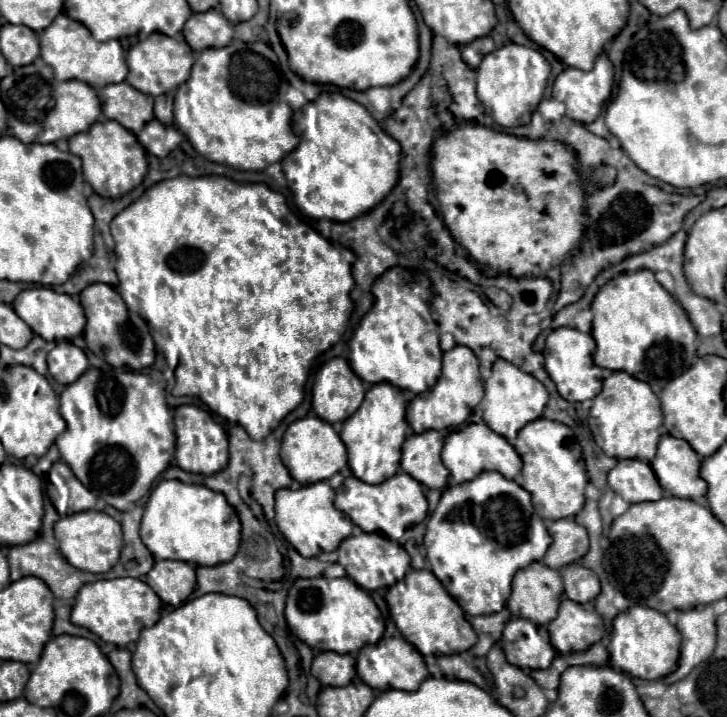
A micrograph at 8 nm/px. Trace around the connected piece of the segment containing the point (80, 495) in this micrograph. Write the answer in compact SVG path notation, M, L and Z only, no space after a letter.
M58 460L54 464L54 468L60 472L60 476L66 480L68 488L70 488L70 512L84 512L84 510L92 510L96 506L96 494L88 492L88 488L84 488L84 484L80 484L80 480L76 480L74 472L68 468L66 462Z

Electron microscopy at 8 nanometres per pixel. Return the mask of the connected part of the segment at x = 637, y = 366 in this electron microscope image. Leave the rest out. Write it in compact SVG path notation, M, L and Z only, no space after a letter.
M646 268L632 274L618 274L608 280L592 300L592 336L596 340L594 362L608 370L624 370L630 376L662 388L672 378L686 372L696 358L696 330L688 314L672 296L656 282Z

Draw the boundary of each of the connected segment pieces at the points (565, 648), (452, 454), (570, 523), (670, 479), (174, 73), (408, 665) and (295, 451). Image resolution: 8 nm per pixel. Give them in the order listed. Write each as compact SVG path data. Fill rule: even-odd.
M564 598L560 602L560 610L558 610L558 616L552 620L552 622L540 625L546 626L549 632L550 640L552 640L552 646L560 652L560 654L570 654L570 652L584 652L588 650L592 644L596 644L602 636L604 636L604 626L602 626L602 618L598 616L592 602L585 604L578 604L578 602L572 602L568 598Z
M468 424L466 428L452 432L446 438L446 444L442 450L442 460L458 484L474 480L480 472L486 472L486 470L500 472L504 478L514 478L522 468L522 460L520 460L518 452L508 444L508 440L504 436L492 432L486 424Z
M574 518L550 522L548 532L552 536L552 544L542 560L546 566L558 570L580 560L588 552L588 532L584 526L576 524Z
M670 434L660 438L652 470L656 472L660 486L676 498L700 500L708 490L708 484L698 474L700 456L686 440Z
M154 32L146 40L134 44L130 48L126 62L128 62L128 70L130 70L126 76L126 82L144 94L160 96L164 92L178 88L180 84L184 84L188 80L190 68L194 64L194 54L192 54L192 48L184 40L180 42L176 38Z
M382 638L378 644L364 646L358 654L356 668L358 668L358 676L370 688L378 688L378 690L396 688L396 690L414 692L420 688L422 680L428 678L428 670L426 670L422 654L416 652L416 648L404 638Z
M304 416L288 426L288 430L284 432L280 456L290 476L300 484L314 484L320 480L328 480L348 462L344 442L336 434L336 430L318 416Z

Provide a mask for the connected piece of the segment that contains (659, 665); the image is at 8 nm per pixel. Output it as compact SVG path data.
M637 604L614 618L608 652L610 664L614 668L620 668L624 674L642 680L658 680L676 670L680 656L680 634L662 612Z

